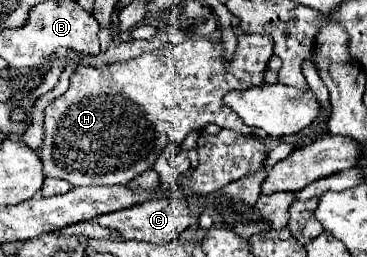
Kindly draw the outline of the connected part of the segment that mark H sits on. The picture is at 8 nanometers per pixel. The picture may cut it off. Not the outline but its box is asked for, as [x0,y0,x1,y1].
[39,34,273,186]

